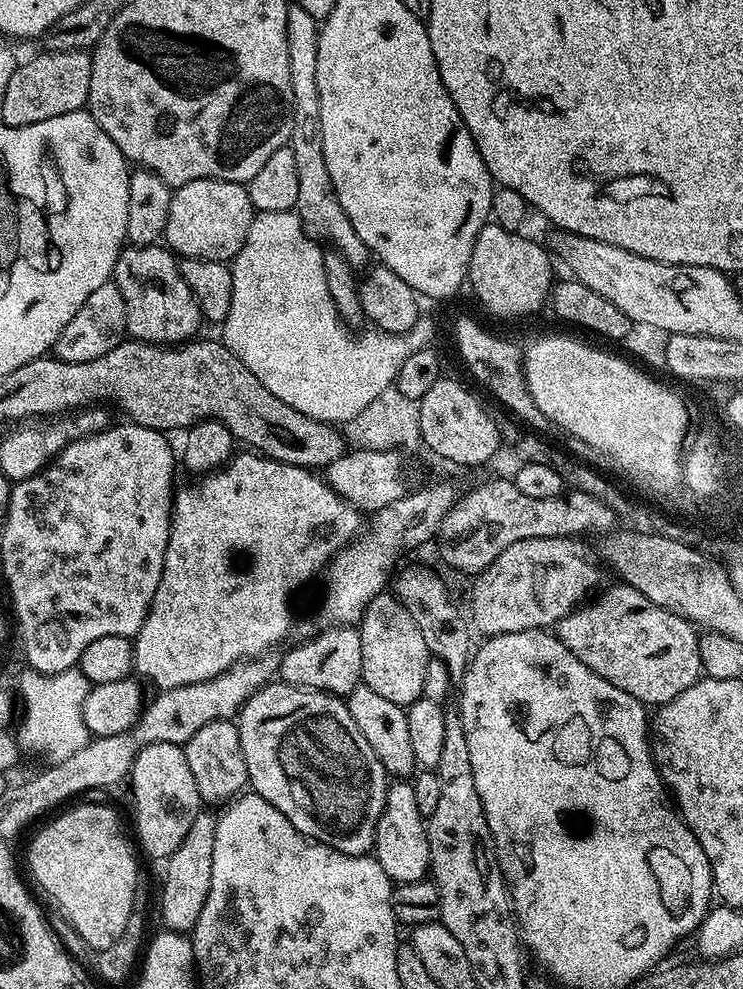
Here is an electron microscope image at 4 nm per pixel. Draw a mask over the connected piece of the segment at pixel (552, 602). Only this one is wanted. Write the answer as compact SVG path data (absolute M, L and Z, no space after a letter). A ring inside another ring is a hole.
M555 536L526 538L506 546L486 571L471 581L471 623L474 628L476 623L475 631L489 637L531 628L548 630L579 608L597 591L596 583L600 580L600 572L587 556L584 542L580 538Z

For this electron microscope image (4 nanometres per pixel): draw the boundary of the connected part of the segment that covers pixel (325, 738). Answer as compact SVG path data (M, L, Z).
M269 682L260 688L253 696L244 703L238 713L238 727L242 738L242 754L246 754L246 770L251 791L257 792L270 806L282 810L286 818L303 836L316 840L319 844L330 846L342 854L351 856L366 856L373 851L376 842L376 827L378 818L386 806L386 794L388 793L389 777L386 775L382 762L370 750L366 738L362 738L362 730L354 726L354 718L350 718L350 710L347 703L341 697L332 696L329 692L315 692L312 688L299 688L293 684L283 682Z

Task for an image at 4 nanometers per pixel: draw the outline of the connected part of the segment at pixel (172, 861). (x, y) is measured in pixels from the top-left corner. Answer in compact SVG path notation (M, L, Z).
M201 810L198 814L198 818L194 818L194 823L190 826L189 832L186 834L186 838L182 838L182 846L178 846L178 850L174 850L174 854L168 857L166 861L166 867L168 869L164 872L164 889L160 892L160 916L164 919L163 927L170 932L183 932L185 934L191 933L192 927L198 922L198 914L202 914L202 906L206 906L206 894L210 894L210 870L214 866L214 830L216 829L216 816L211 811Z

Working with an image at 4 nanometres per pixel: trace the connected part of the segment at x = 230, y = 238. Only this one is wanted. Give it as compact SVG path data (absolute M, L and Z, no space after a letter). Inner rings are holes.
M195 180L173 191L163 239L177 257L185 260L206 258L230 262L246 242L253 215L245 185L225 180Z

